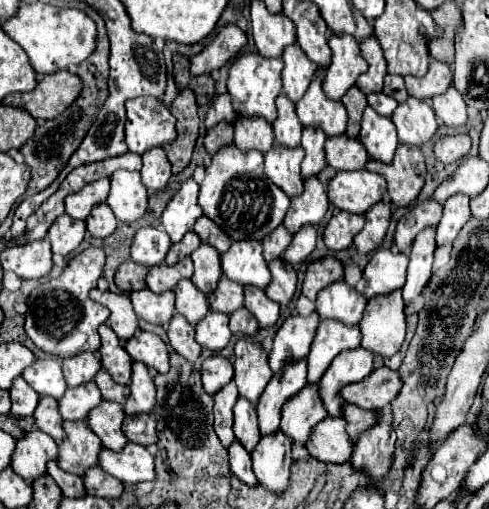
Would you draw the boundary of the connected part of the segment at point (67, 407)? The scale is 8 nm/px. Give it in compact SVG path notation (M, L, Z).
M85 383L75 389L67 389L65 395L59 399L59 413L67 421L85 421L89 411L101 403L101 393L97 391L95 383Z

